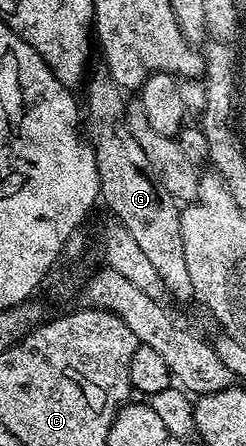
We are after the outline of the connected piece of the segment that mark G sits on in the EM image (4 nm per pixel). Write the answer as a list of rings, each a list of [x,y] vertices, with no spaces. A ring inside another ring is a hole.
[[[98,68],[93,74],[94,71],[85,87],[84,130],[96,156],[101,201],[106,201],[107,208],[115,214],[113,217],[126,226],[137,246],[148,256],[166,286],[167,295],[178,302],[191,301],[194,289],[184,256],[184,236],[180,232],[180,203],[164,188],[156,172],[152,172],[152,164],[148,164],[140,144],[136,144],[136,136],[132,136],[122,87],[117,86],[105,68]]]

